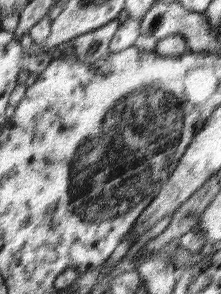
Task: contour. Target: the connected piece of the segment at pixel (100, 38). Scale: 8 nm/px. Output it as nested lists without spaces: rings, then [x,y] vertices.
[[[119,18],[112,19],[109,23],[93,31],[71,38],[71,45],[75,49],[76,58],[85,64],[92,64],[100,57],[107,54],[111,39],[119,27]]]

